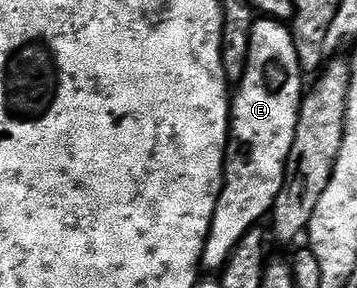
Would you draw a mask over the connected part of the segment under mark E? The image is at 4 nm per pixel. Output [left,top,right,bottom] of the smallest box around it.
[200,17,306,271]

